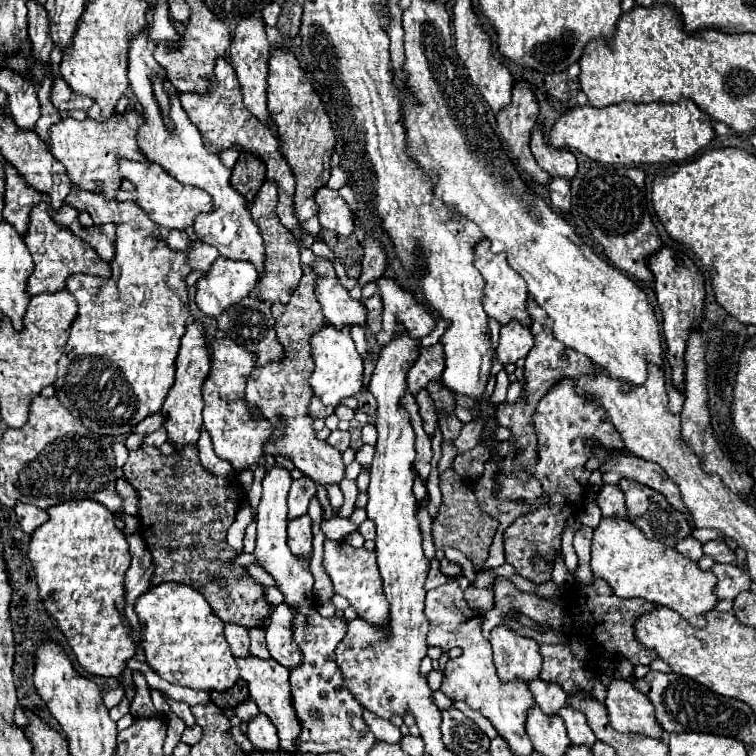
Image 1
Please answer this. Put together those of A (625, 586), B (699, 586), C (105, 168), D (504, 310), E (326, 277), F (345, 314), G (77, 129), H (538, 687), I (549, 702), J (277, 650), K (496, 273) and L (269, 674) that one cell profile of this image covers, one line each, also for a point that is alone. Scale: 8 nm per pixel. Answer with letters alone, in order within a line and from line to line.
A B
C G
D K
E F
H I
J
L

